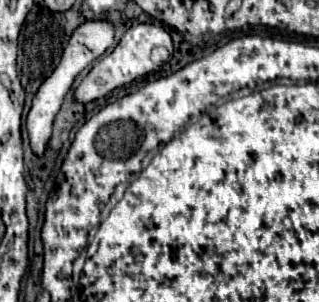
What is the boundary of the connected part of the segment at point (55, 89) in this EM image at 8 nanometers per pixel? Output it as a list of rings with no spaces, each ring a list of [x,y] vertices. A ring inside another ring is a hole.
[[[88,21],[84,25],[80,25],[68,45],[64,47],[62,51],[62,59],[58,63],[58,67],[52,71],[50,77],[46,77],[42,81],[42,85],[38,87],[34,99],[32,99],[32,107],[28,111],[28,117],[26,117],[26,129],[28,129],[28,137],[30,137],[30,147],[34,151],[34,155],[42,157],[46,147],[48,147],[48,141],[50,141],[50,135],[52,135],[52,123],[54,123],[54,117],[56,113],[60,111],[62,107],[62,101],[66,97],[66,93],[72,89],[72,83],[74,79],[94,61],[98,59],[102,53],[106,53],[106,49],[114,43],[114,27],[108,23],[108,21]]]

